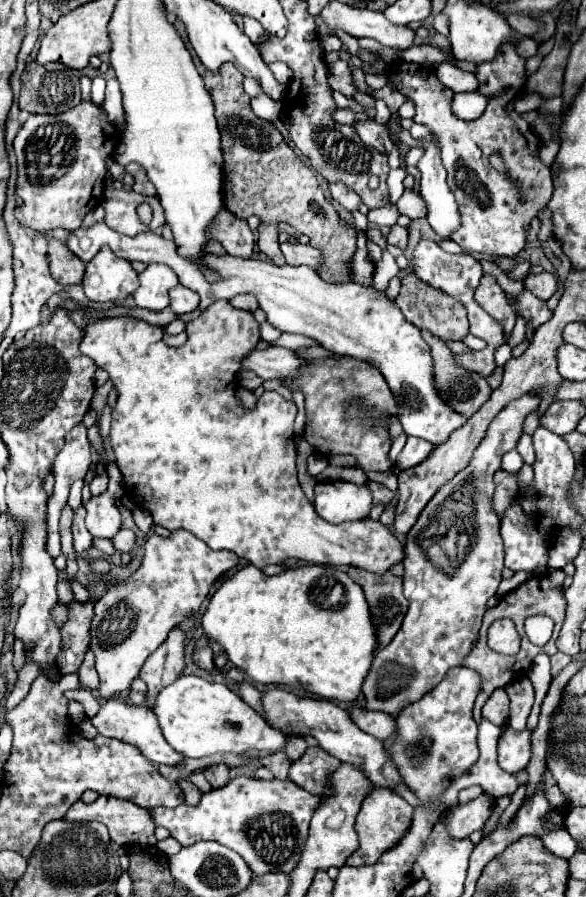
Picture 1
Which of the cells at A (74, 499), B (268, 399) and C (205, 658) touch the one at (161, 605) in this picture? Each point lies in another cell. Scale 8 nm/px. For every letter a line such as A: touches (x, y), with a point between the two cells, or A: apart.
A: apart
B: touches (206, 542)
C: apart

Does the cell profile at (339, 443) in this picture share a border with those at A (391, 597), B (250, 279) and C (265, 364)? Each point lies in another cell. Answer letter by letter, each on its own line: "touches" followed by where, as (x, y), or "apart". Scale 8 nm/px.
A: apart
B: touches (388, 387)
C: touches (293, 376)

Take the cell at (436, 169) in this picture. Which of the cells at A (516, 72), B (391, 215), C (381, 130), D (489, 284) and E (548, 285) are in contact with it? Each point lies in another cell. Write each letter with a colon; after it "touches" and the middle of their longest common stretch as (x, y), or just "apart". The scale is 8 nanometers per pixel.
A: touches (446, 173)
B: apart
C: apart
D: apart
E: apart

